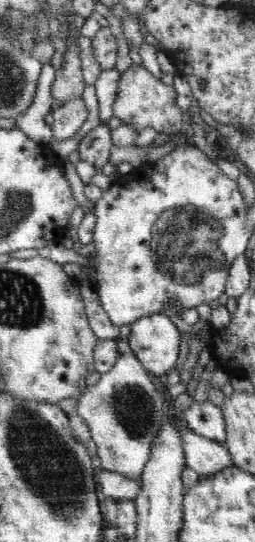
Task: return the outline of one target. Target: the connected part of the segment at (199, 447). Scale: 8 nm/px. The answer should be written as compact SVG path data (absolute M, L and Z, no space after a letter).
M184 429L182 433L186 463L200 477L211 476L233 465L230 450L217 441Z

